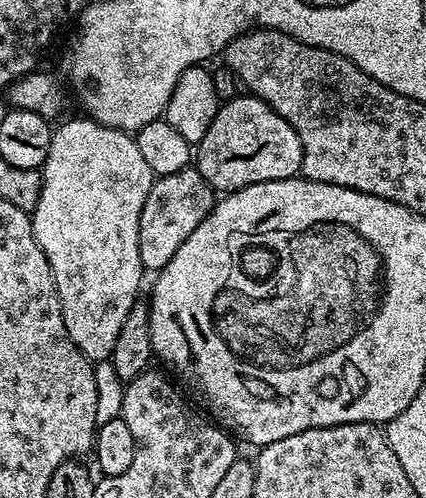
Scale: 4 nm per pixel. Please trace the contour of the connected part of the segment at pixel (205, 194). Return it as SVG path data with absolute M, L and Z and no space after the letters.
M191 165L180 169L180 173L157 176L144 201L144 209L140 213L138 244L140 245L140 261L143 268L147 272L157 273L162 270L164 265L168 265L168 261L172 261L172 257L176 257L176 249L180 249L180 245L184 245L184 241L188 241L188 237L192 237L192 229L196 229L196 225L200 225L200 221L204 221L206 214L214 210L215 202L216 192L208 185L208 181L204 181L197 166Z

